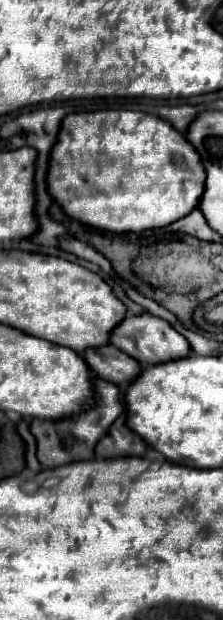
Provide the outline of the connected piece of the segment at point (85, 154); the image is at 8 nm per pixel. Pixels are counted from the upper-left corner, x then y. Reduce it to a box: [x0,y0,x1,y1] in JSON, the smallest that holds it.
[47,109,205,233]

